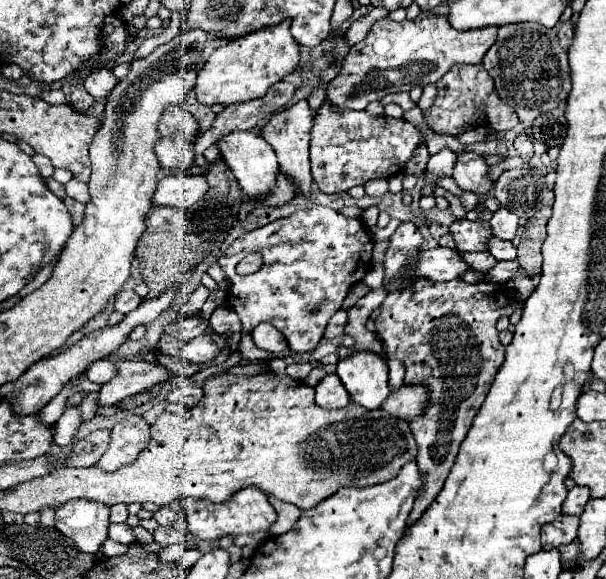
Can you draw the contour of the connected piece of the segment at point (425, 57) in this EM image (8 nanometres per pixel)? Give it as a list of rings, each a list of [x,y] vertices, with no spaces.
[[[442,16],[418,18],[414,22],[376,20],[368,36],[350,48],[340,74],[326,88],[326,100],[340,110],[364,110],[370,102],[386,94],[406,92],[414,86],[424,88],[426,84],[438,82],[454,64],[480,64],[486,50],[494,44],[494,38],[494,26],[460,32]]]

